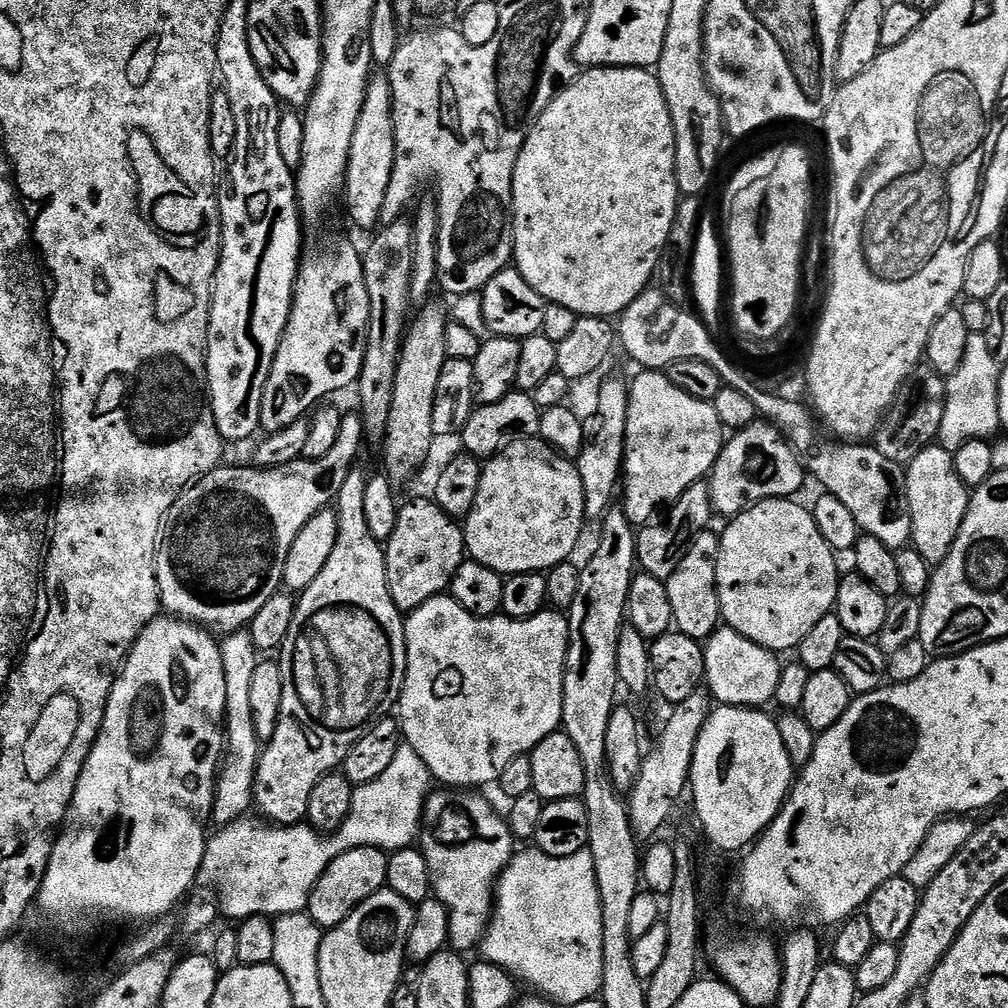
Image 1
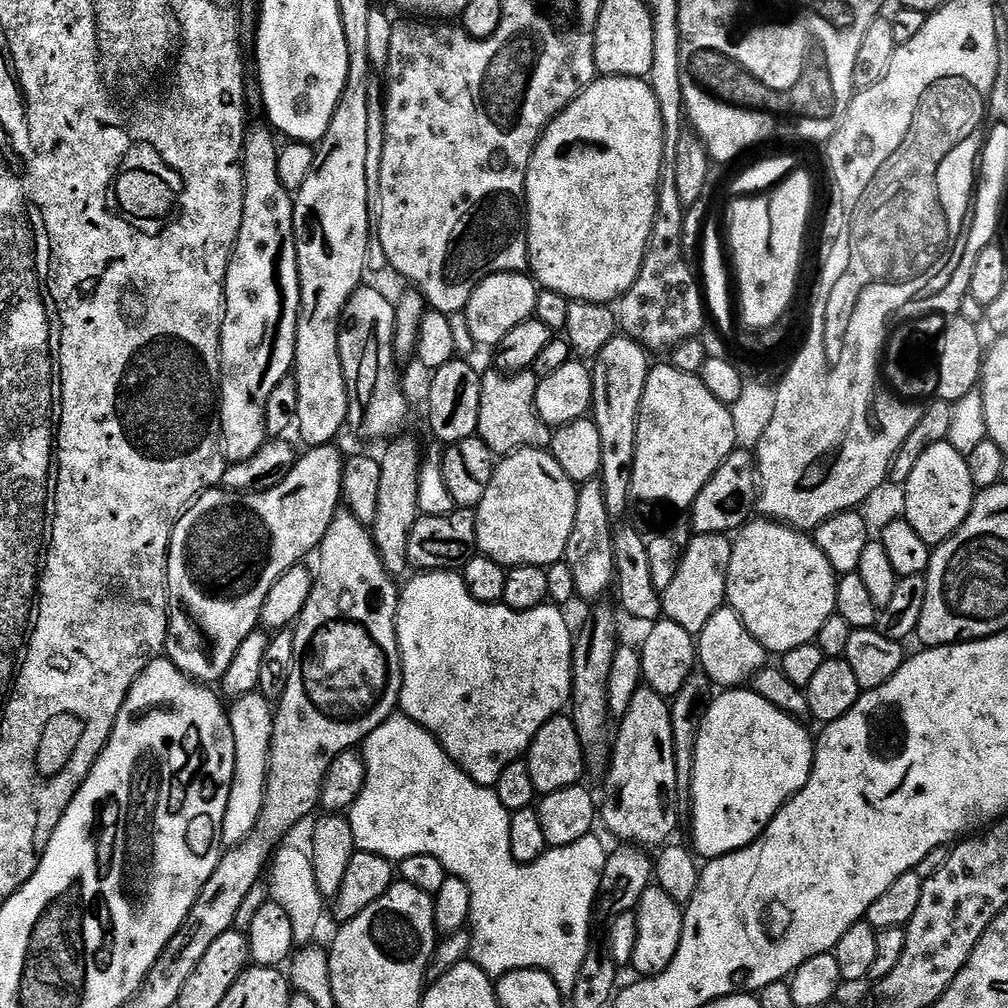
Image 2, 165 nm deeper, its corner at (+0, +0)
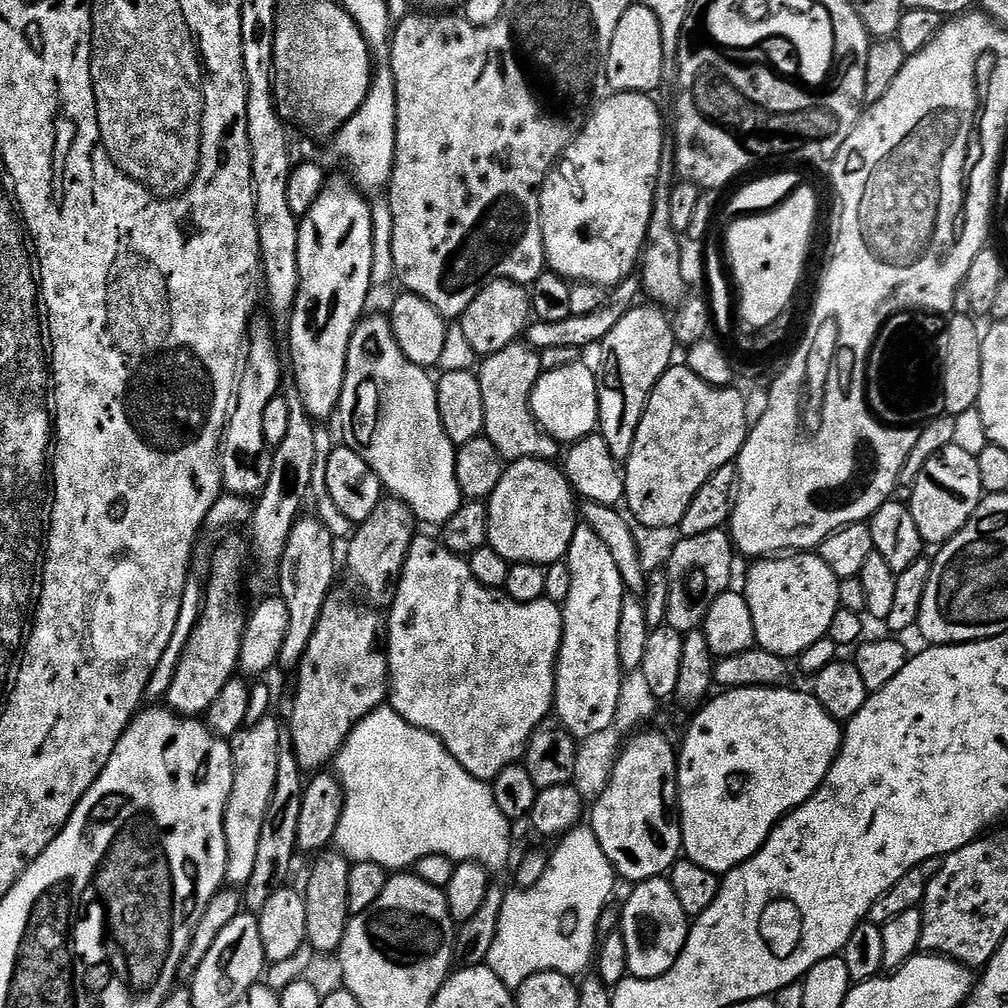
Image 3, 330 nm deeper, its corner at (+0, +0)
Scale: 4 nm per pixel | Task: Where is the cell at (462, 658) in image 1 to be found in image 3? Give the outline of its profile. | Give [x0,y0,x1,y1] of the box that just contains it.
[386,534,564,782]

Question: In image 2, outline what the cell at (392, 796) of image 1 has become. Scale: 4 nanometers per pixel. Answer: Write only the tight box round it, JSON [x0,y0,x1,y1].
[351,714,608,994]

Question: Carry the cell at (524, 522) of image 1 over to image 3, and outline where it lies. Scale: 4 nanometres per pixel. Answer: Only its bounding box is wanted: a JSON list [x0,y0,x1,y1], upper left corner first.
[488,460,578,566]

